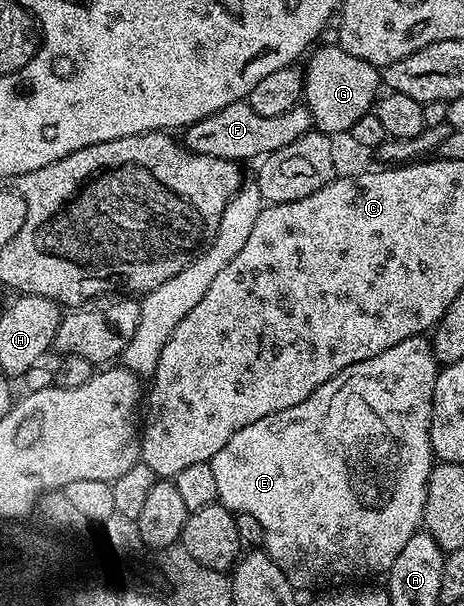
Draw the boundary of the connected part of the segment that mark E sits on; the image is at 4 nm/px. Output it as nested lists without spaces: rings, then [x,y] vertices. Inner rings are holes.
[[[424,335],[403,338],[391,350],[383,350],[383,354],[375,354],[375,358],[363,358],[363,362],[355,362],[335,378],[323,382],[315,391],[303,398],[299,406],[287,406],[287,410],[279,410],[275,414],[267,414],[267,418],[259,418],[259,422],[251,422],[251,426],[243,426],[239,434],[219,450],[209,461],[211,471],[215,473],[215,490],[217,499],[228,512],[234,514],[242,512],[251,514],[263,525],[265,542],[263,548],[279,566],[279,570],[286,575],[287,582],[293,589],[317,588],[329,586],[332,580],[337,582],[361,582],[364,576],[377,576],[388,573],[391,562],[403,546],[407,546],[409,539],[419,531],[425,519],[425,503],[429,489],[429,475],[433,472],[435,457],[431,446],[431,406],[433,405],[433,391],[439,365],[433,357],[432,343]]]

